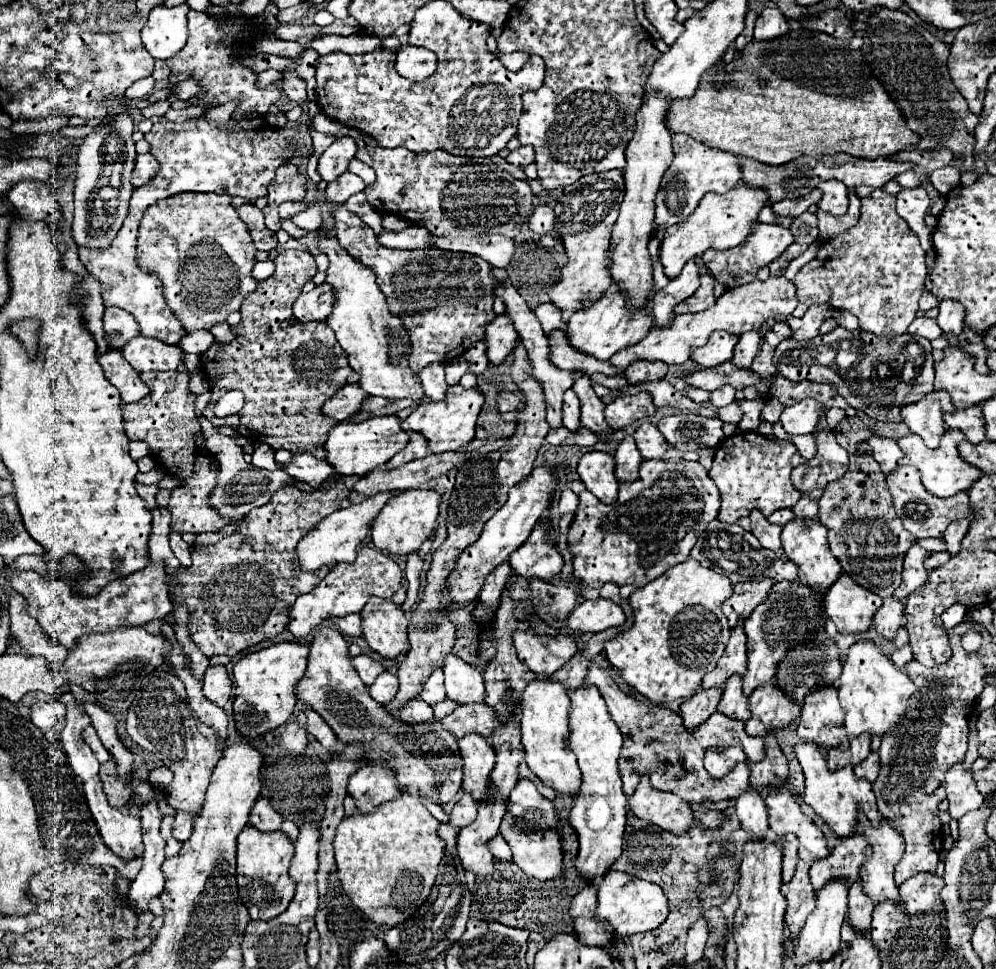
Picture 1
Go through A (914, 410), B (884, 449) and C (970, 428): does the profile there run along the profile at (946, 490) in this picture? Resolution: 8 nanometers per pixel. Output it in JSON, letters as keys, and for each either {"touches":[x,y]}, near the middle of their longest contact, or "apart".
{"A":{"touches":[925,443]},"B":{"touches":[901,450]},"C":{"touches":[957,429]}}

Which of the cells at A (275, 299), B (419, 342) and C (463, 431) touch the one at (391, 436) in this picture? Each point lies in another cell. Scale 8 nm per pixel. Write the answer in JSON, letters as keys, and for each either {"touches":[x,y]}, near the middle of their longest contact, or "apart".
{"A":{"touches":[327,435]},"B":"apart","C":{"touches":[403,428]}}

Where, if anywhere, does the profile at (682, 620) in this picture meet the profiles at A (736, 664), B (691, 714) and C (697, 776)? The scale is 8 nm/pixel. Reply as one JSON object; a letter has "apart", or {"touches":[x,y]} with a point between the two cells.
{"A":{"touches":[718,659]},"B":{"touches":[692,695]},"C":{"touches":[655,703]}}

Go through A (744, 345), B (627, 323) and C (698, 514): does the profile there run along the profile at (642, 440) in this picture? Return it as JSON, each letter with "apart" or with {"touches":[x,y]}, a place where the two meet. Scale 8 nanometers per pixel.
{"A":"apart","B":"apart","C":{"touches":[652,459]}}

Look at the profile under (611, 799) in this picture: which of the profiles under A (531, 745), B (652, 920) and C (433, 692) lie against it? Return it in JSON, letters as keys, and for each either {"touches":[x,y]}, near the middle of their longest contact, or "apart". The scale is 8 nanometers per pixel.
{"A":{"touches":[569,744]},"B":{"touches":[605,872]},"C":"apart"}

